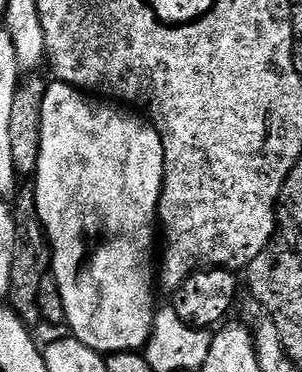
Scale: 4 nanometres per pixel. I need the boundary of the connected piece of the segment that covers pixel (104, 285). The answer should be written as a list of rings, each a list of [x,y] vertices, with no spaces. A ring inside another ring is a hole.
[[[54,81],[49,84],[44,93],[44,105],[40,113],[40,141],[38,142],[38,170],[32,176],[34,207],[38,211],[38,220],[42,223],[50,249],[50,265],[56,285],[60,289],[60,297],[64,297],[64,313],[66,326],[73,338],[79,339],[88,349],[97,351],[99,355],[115,355],[121,351],[141,352],[150,339],[150,330],[154,324],[154,287],[156,291],[156,267],[150,264],[150,250],[156,239],[156,224],[158,223],[158,202],[162,196],[162,181],[164,171],[164,145],[158,136],[153,123],[147,121],[141,114],[115,105],[110,101],[99,101],[79,88],[68,83]]]

